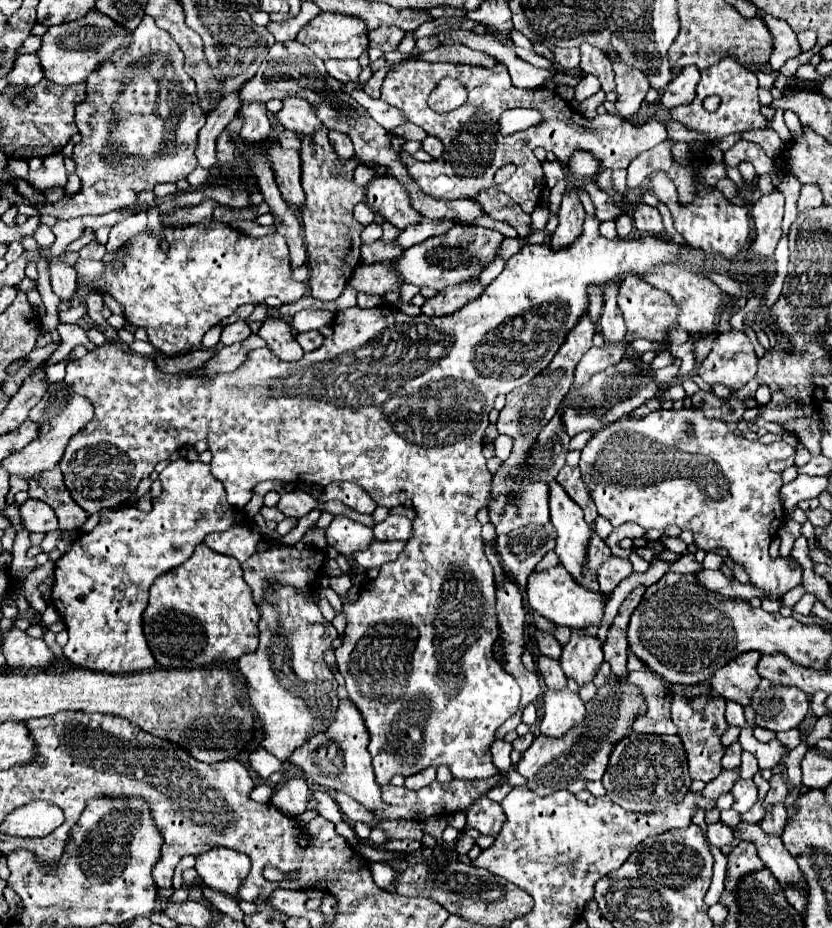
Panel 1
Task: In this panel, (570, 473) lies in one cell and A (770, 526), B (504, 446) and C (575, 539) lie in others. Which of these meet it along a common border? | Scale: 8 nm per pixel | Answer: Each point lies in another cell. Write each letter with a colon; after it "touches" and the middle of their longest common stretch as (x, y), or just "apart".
A: touches (585, 485)
B: apart
C: touches (575, 502)

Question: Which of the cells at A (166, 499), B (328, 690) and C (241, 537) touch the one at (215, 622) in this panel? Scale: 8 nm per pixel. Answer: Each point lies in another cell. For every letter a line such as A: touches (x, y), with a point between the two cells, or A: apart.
A: touches (148, 598)
B: touches (258, 637)
C: touches (221, 553)

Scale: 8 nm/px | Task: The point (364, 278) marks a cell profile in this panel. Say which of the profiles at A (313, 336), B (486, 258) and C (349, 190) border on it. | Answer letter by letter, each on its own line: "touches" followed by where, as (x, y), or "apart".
A: apart
B: touches (396, 274)
C: touches (352, 272)

